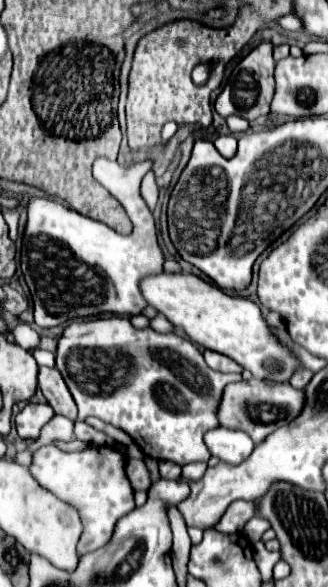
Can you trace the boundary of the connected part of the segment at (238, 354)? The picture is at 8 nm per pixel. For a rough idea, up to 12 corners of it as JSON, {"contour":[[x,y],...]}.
{"contour":[[194,274],[142,280],[150,306],[254,378],[300,360],[260,306]]}

